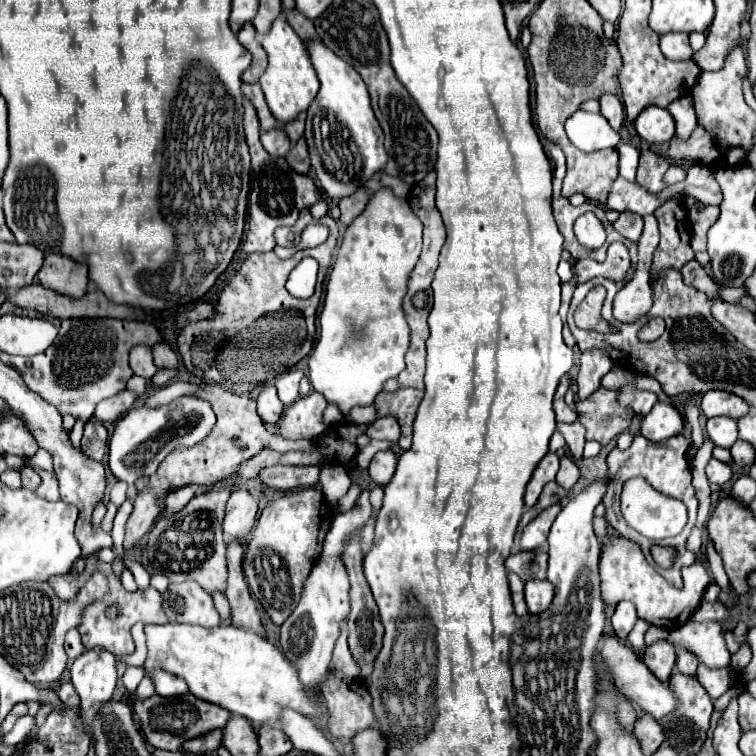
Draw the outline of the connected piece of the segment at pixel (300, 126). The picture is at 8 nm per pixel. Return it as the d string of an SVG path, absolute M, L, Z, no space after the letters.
M300 112L292 122L284 124L284 132L288 134L288 138L292 140L292 144L296 144L296 140L304 134L304 120L306 120L306 112Z

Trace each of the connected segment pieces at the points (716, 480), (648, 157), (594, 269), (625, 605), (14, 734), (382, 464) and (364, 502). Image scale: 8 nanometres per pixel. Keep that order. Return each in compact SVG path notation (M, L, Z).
M712 458L712 460L708 462L706 474L708 474L708 482L710 482L710 484L720 484L720 486L726 484L726 482L732 478L730 466L724 464L724 462L720 462L720 460L716 460L716 458Z
M644 150L640 154L636 182L640 182L640 186L644 186L648 192L662 192L668 186L664 182L666 170L668 170L666 158L662 158L660 154L654 154L650 150Z
M582 258L576 264L576 276L578 276L578 282L586 282L596 276L612 276L612 274L606 274L606 264L598 264L592 258Z
M620 602L616 606L616 612L612 616L612 626L614 626L614 632L618 638L626 640L628 632L632 630L632 626L636 624L638 616L636 616L636 608L632 602Z
M30 714L22 716L22 718L14 724L14 728L12 728L8 734L4 734L4 740L2 740L4 746L16 746L16 744L20 744L22 740L26 740L26 738L30 736L32 728L34 728L34 718L32 718Z
M384 450L384 452L378 452L374 458L372 458L372 464L368 468L370 472L370 478L378 484L378 486L386 486L394 472L396 472L396 464L398 464L398 458L394 454L394 450Z
M364 490L360 494L358 506L354 510L334 518L332 528L330 528L330 532L326 534L326 540L324 540L322 560L312 568L312 572L306 580L300 604L296 606L296 610L282 624L280 644L282 644L284 656L286 658L296 658L294 662L300 668L300 680L310 690L316 690L320 680L324 678L324 674L330 666L330 656L332 656L336 638L340 634L340 622L350 612L350 602L348 602L350 582L348 582L348 574L346 574L346 570L340 562L340 554L344 550L344 544L346 544L350 532L360 528L370 518L370 514L372 514L372 506L370 506L370 500L368 500L368 492Z

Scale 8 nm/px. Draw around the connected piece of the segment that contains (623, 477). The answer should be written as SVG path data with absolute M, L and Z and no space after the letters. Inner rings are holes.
M636 434L634 442L630 448L626 450L620 450L620 448L614 448L610 454L608 454L608 472L610 472L610 486L608 486L608 492L604 496L604 506L606 506L606 520L612 524L612 528L628 538L628 540L634 540L636 544L640 544L644 556L648 562L652 562L652 556L650 556L650 546L654 544L652 540L640 536L638 532L634 532L622 518L620 514L620 492L622 492L622 486L626 480L634 478L634 476L642 476L652 488L656 488L658 492L666 494L666 496L672 496L672 498L678 498L686 504L688 508L688 524L686 524L686 540L692 532L692 528L696 526L696 510L698 510L698 500L696 500L696 494L694 494L694 486L692 486L692 474L690 474L690 464L686 460L686 450L690 448L690 440L684 438L682 434L678 436L672 436L672 440L664 440L664 442L650 442L648 438Z

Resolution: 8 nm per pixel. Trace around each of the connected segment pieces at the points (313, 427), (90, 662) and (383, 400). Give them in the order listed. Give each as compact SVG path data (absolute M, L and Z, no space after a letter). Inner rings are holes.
M312 392L286 406L282 418L274 424L266 424L266 428L272 434L278 434L288 440L318 440L328 430L322 420L322 410L326 406L326 398L318 392Z
M94 648L74 660L70 668L72 684L82 702L82 718L86 724L94 720L114 692L116 686L116 658L104 648Z
M400 388L396 392L380 392L376 396L376 414L378 416L396 416L402 428L402 436L400 436L400 450L408 450L412 444L412 424L416 418L416 410L422 402L424 392L422 390L414 390L414 388Z

